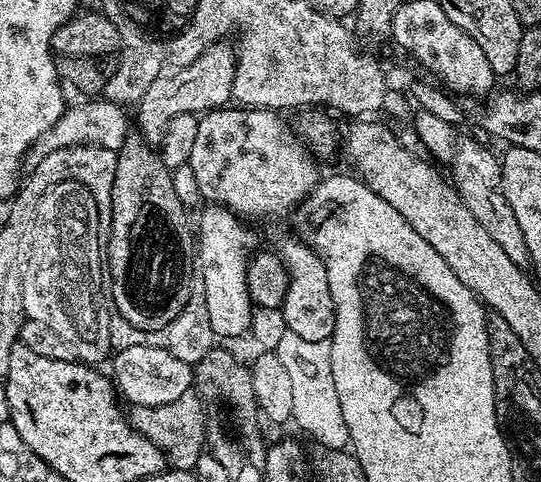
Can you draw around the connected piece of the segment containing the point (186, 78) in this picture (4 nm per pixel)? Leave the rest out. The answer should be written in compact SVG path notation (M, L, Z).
M225 40L214 42L191 65L185 66L182 70L160 74L158 78L148 79L147 92L143 92L140 102L135 106L137 110L135 126L150 146L160 147L163 132L175 116L184 114L200 116L211 110L222 109L232 99L237 56L234 47L228 46L227 43Z

